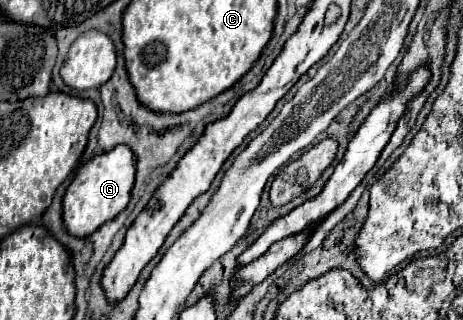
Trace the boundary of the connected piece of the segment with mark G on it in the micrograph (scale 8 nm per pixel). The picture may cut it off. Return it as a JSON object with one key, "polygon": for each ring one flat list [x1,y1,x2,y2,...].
{"polygon":[[118,145,116,149,100,153,90,161,82,163,72,183,68,185,62,201,64,207,62,219,68,233,74,237,92,235,98,227,102,227,106,221,112,221,120,211,124,211,130,201,130,191,134,187,134,175,136,175,136,159,132,149,128,149,126,145]]}

